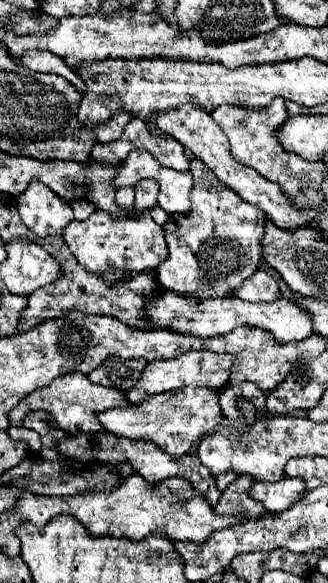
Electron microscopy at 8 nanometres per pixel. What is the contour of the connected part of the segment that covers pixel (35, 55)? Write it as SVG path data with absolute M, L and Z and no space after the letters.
M30 49L18 55L18 59L22 61L24 67L32 69L32 71L46 71L46 73L58 73L62 77L66 77L70 81L70 69L68 65L64 65L64 61L60 57L56 57L50 51L38 51L38 49Z

